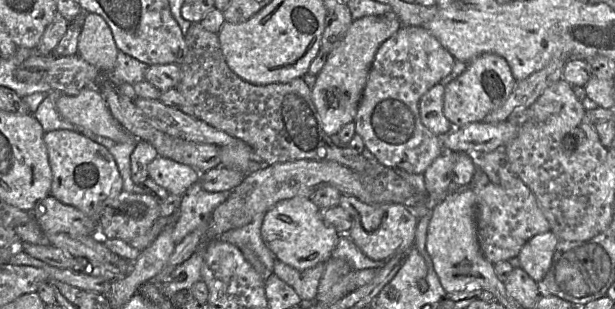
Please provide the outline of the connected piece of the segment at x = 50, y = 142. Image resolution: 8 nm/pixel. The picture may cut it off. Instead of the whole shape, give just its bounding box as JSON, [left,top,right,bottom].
[43,129,123,231]

